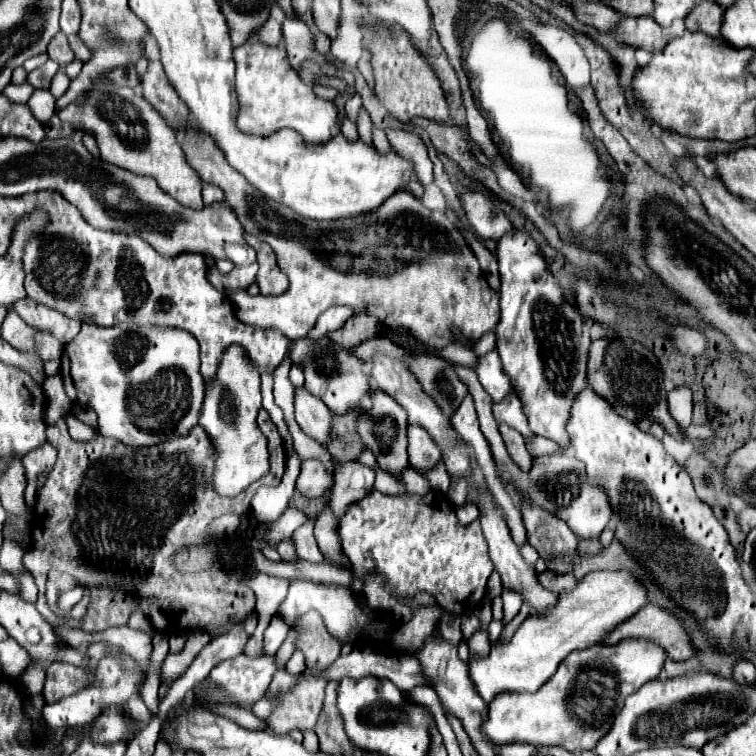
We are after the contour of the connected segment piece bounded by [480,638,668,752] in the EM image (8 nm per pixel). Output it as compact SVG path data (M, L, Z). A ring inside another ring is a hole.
M628 638L620 644L596 644L568 654L556 674L534 694L502 692L488 704L488 720L480 726L496 748L512 742L536 746L564 746L570 752L594 750L596 742L612 728L624 698L644 682L656 678L668 654L654 642Z

